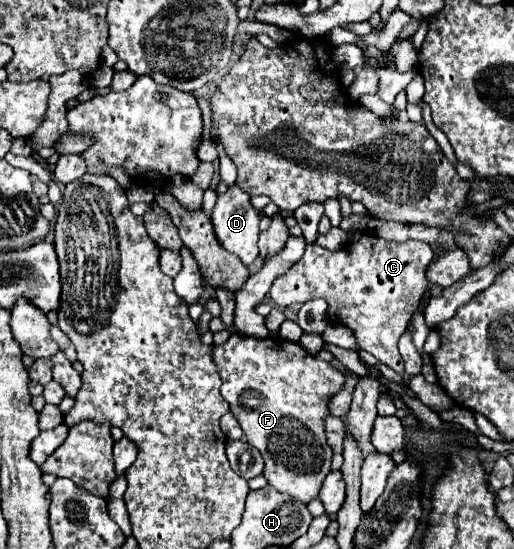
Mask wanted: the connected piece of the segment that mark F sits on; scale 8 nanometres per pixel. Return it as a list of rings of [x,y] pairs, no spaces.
[[[230,335],[226,343],[212,347],[212,359],[222,379],[222,397],[228,401],[230,411],[238,419],[246,441],[254,445],[266,461],[264,477],[280,493],[286,493],[308,505],[312,499],[318,497],[322,481],[330,471],[332,449],[328,447],[324,437],[324,415],[328,411],[328,397],[340,391],[340,387],[344,385],[344,375],[330,363],[308,355],[298,343],[280,337],[252,339]]]

